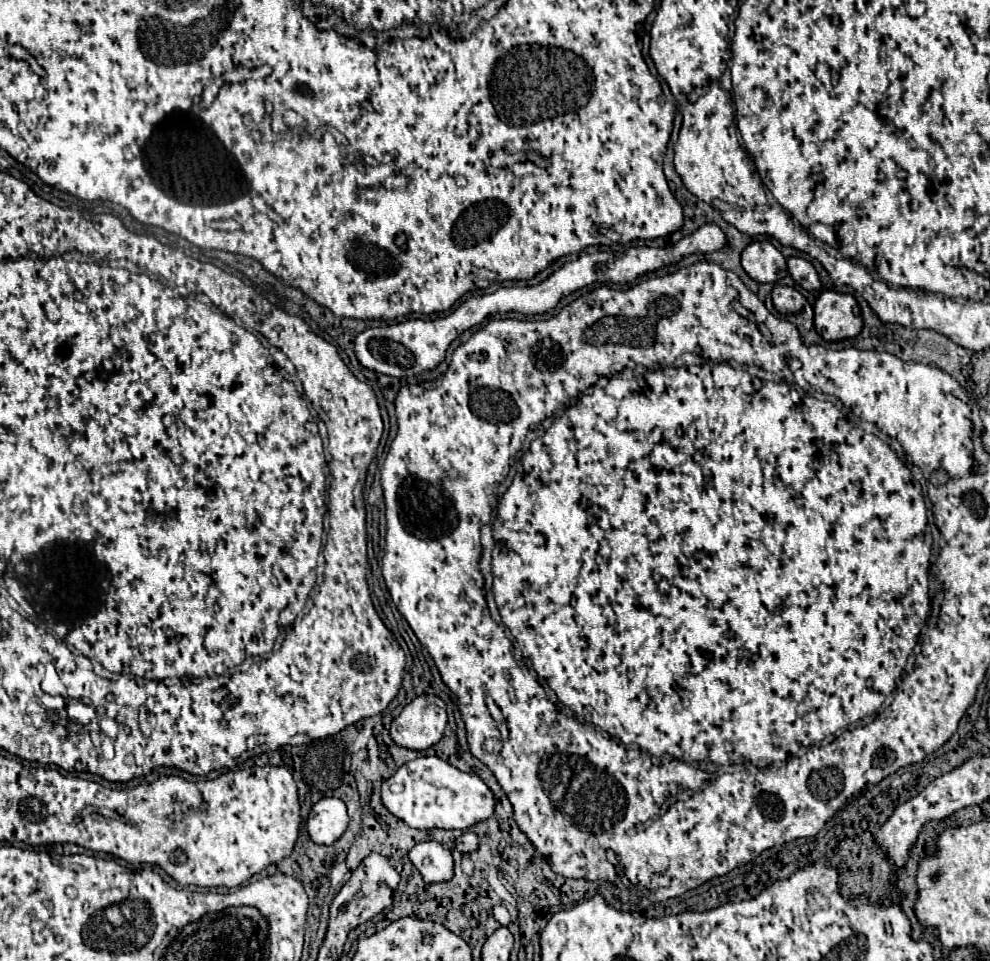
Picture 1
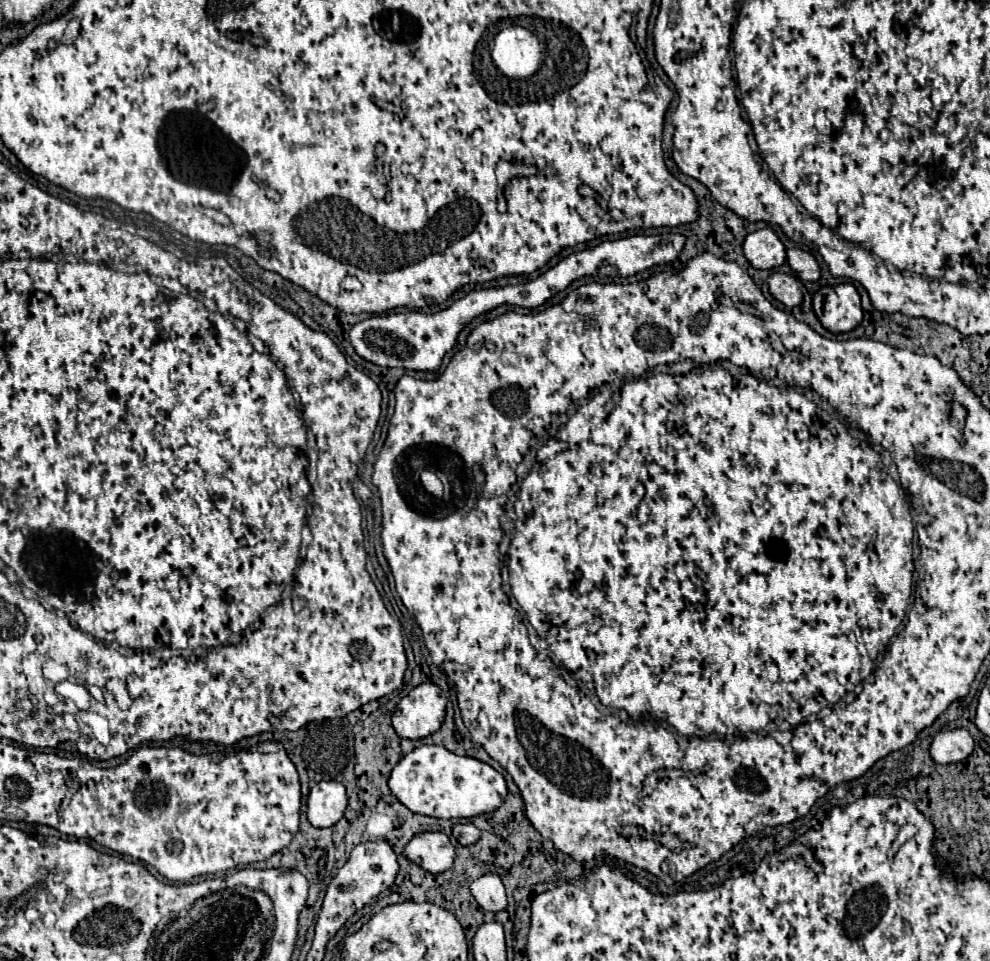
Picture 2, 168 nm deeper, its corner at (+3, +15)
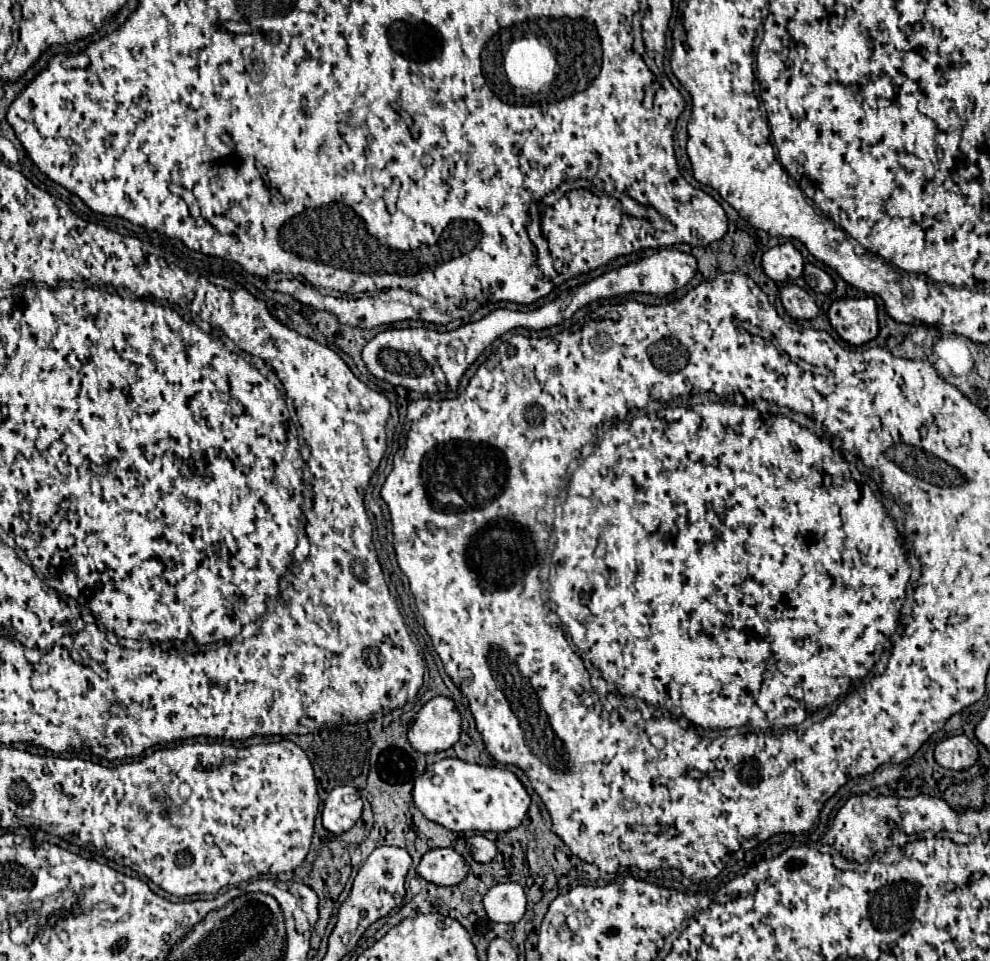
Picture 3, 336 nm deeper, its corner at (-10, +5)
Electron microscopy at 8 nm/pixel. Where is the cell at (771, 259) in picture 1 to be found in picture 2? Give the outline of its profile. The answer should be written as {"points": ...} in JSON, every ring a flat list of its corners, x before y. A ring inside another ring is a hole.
{"points":[[770,226,746,236,744,254,748,262,760,270,772,270,786,262,786,248]]}

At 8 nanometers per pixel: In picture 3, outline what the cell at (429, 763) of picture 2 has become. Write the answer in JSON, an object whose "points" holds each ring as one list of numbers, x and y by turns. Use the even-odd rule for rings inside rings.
{"points":[[445,758,427,766,413,786,413,800,427,820,455,832,511,830,521,824,531,802,529,794,513,772,495,766,467,764,459,758]]}

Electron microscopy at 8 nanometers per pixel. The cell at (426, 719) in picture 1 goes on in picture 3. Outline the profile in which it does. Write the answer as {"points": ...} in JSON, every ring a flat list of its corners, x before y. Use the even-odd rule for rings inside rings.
{"points":[[437,696,433,700,429,700,425,706,421,706,421,710,415,714,413,726,407,732,409,744,417,752,423,752,423,754,441,752,441,750,451,748,459,740,459,734,461,734,461,716,459,716,453,700,445,698,445,696]]}

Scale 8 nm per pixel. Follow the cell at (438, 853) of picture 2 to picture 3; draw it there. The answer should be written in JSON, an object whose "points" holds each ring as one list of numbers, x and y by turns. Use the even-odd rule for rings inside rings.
{"points":[[453,848,429,850,417,866,417,874,421,878,439,886,455,886,467,876,467,872,469,866,465,858]]}

